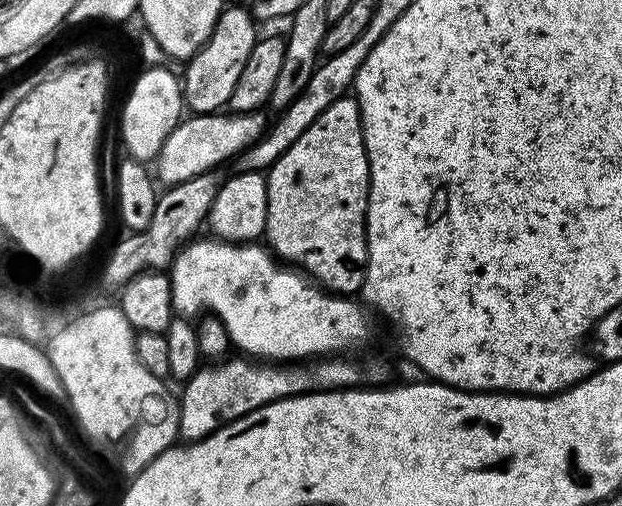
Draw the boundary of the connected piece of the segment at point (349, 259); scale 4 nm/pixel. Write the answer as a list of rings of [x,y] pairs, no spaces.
[[[343,96],[336,99],[324,112],[320,112],[318,119],[282,153],[280,160],[276,160],[266,174],[266,229],[264,234],[267,239],[270,237],[271,247],[269,246],[269,249],[279,259],[287,258],[287,260],[282,259],[287,263],[298,264],[294,262],[302,262],[303,267],[301,266],[301,269],[319,287],[325,288],[329,293],[335,296],[354,296],[357,290],[359,293],[363,289],[366,280],[366,205],[368,204],[369,195],[370,161],[366,155],[366,136],[362,128],[362,109],[358,107],[357,97]]]

